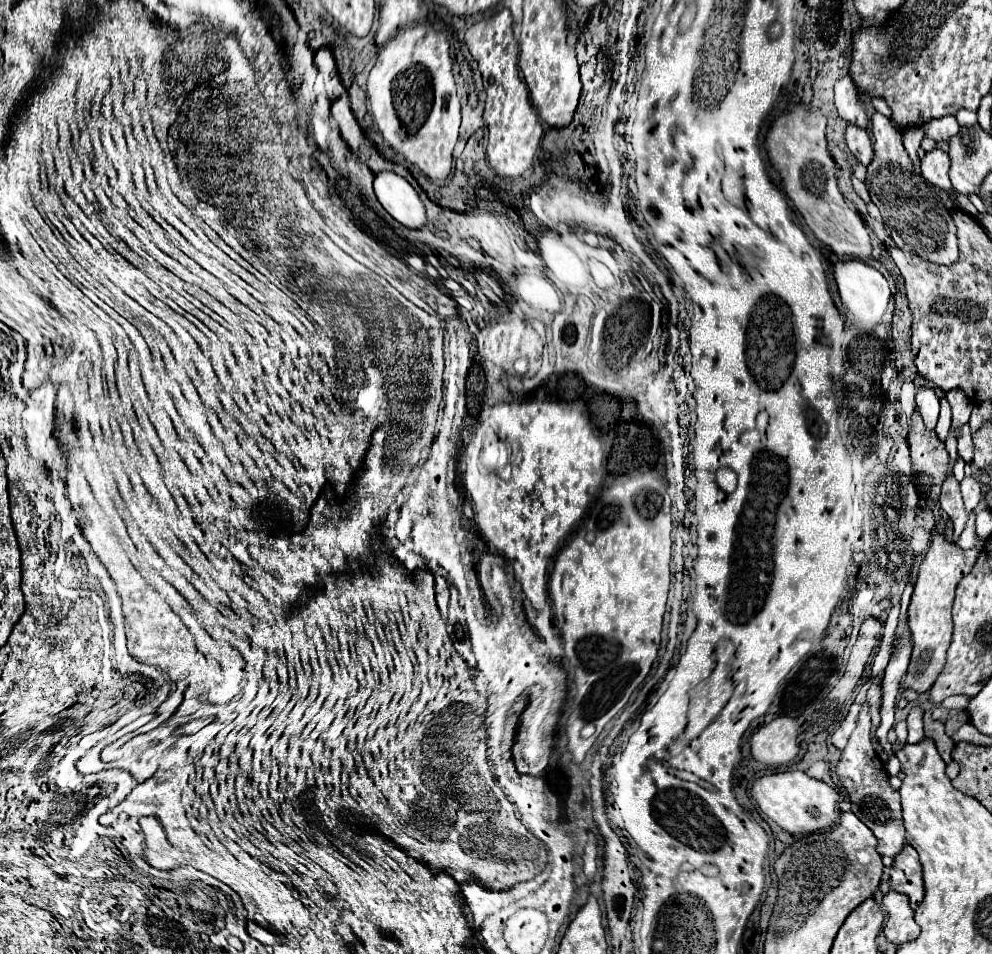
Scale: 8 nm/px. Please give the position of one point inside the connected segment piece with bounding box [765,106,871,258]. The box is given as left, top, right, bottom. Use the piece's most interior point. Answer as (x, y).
(796, 144)

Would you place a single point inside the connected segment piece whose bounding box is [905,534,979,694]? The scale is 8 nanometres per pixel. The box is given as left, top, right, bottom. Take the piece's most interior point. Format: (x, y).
(929, 619)

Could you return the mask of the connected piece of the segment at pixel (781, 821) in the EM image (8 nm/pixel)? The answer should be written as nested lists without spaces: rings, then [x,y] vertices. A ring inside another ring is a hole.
[[[787,770],[787,772],[773,772],[757,778],[751,788],[751,796],[757,800],[759,808],[777,822],[783,830],[791,834],[811,834],[815,830],[831,828],[831,824],[837,818],[837,802],[839,794],[835,788],[825,784],[823,780],[811,778],[805,772],[799,770]]]

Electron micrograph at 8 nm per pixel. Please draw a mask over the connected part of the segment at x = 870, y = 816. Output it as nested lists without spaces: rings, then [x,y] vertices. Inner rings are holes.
[[[863,704],[863,712],[859,716],[857,728],[837,764],[837,776],[839,776],[841,784],[845,786],[845,790],[849,792],[849,800],[853,804],[851,810],[875,834],[875,838],[879,842],[877,852],[881,856],[897,856],[905,846],[905,826],[903,826],[903,818],[901,818],[899,792],[889,784],[889,776],[883,768],[883,762],[871,748],[869,730],[871,730],[869,706]]]

